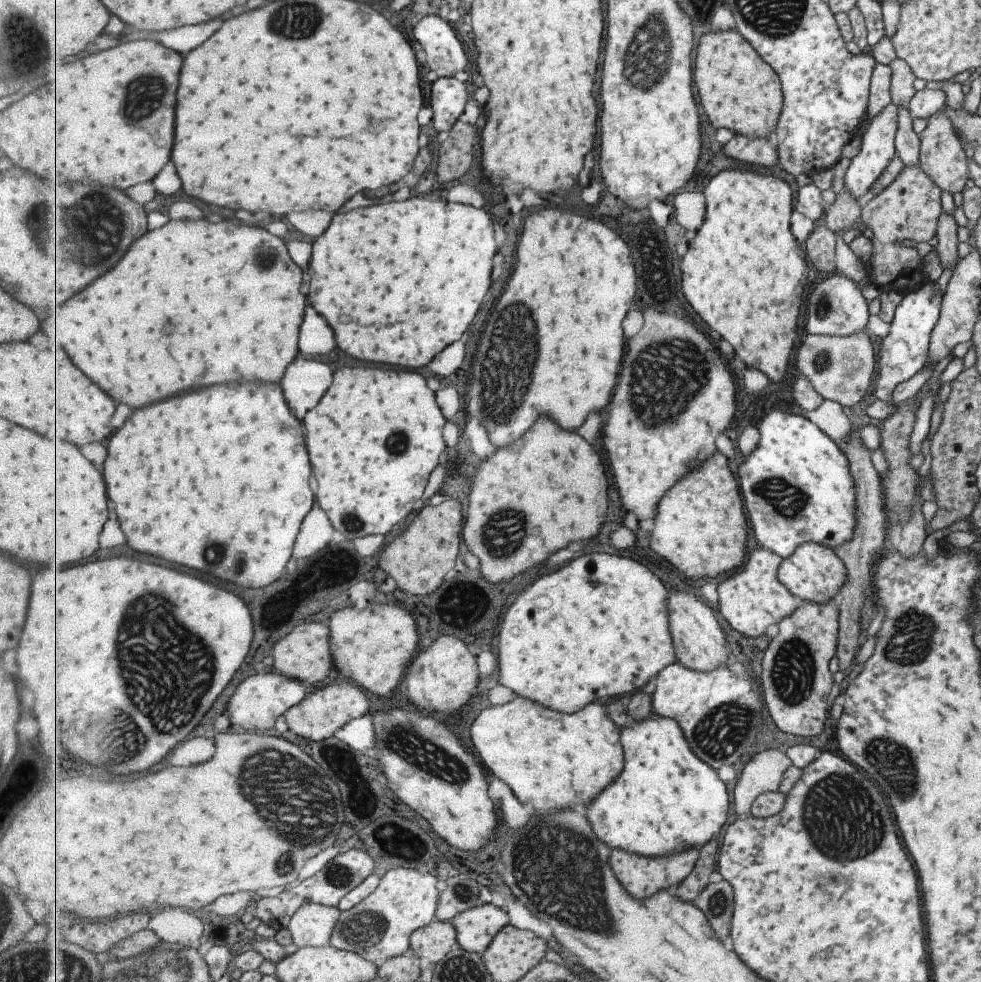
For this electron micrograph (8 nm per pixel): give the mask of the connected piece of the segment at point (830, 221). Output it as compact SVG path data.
M844 191L836 196L833 204L823 212L823 223L833 233L845 232L860 218L860 207L857 201Z

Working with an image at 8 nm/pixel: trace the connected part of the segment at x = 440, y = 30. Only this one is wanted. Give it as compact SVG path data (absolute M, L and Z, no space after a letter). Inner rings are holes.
M435 15L423 17L413 28L414 38L426 52L426 63L438 78L465 71L469 58L461 44L458 25Z

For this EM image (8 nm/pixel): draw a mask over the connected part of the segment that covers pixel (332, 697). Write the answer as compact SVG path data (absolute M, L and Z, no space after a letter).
M345 681L315 688L301 704L286 712L285 719L291 732L307 740L327 740L352 720L374 711L369 704L367 691L353 682Z

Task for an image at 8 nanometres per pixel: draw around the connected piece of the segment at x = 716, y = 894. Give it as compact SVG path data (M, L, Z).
M725 879L710 883L693 904L697 904L705 912L705 916L709 916L713 930L725 942L731 936L731 918L735 908L734 888L730 881Z

